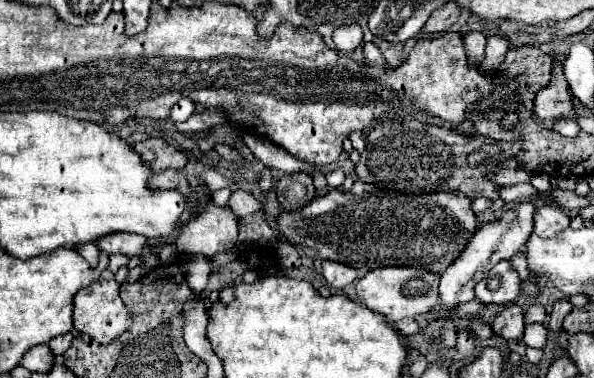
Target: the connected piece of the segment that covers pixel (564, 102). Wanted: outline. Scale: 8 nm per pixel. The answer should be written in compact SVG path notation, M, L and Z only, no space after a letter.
M558 56L554 61L554 70L552 70L552 80L546 88L542 88L536 94L534 100L534 114L540 120L562 120L562 118L570 118L572 116L572 102L570 102L570 90L564 78L562 67L563 56Z

